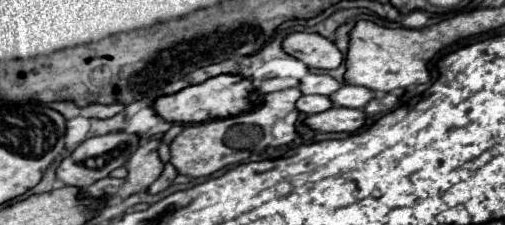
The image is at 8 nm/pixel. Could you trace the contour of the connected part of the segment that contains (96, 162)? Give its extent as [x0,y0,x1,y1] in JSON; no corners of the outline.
[55,132,139,188]

